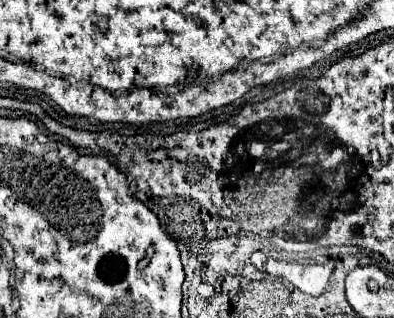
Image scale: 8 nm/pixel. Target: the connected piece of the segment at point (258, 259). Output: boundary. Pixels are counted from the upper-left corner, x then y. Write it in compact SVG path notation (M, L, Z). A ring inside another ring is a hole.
M253 253L251 263L261 271L275 279L289 281L295 289L307 293L307 295L321 295L327 287L327 281L335 269L335 263L321 263L321 265L299 265L299 263L287 263L273 257L267 257L263 253Z

